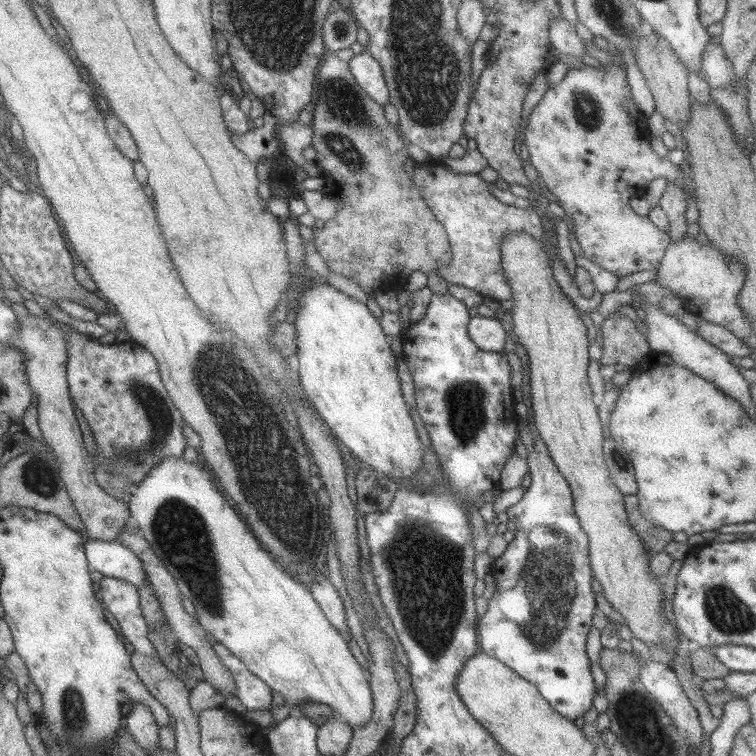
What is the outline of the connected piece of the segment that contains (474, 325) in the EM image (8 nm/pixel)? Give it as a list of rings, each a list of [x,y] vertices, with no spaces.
[[[476,315],[469,320],[466,332],[479,350],[499,352],[506,349],[509,342],[504,329],[500,318],[484,318]]]

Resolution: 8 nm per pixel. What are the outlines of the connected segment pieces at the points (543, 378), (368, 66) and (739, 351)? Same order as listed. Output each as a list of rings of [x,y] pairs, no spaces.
[[[513,233],[507,234],[508,236],[502,241],[500,252],[501,252],[501,271],[503,271],[503,275],[505,275],[505,279],[507,279],[507,283],[509,283],[509,291],[511,291],[511,301],[512,301],[512,310],[511,316],[513,320],[513,334],[514,339],[518,344],[518,347],[521,350],[521,354],[525,354],[525,361],[528,364],[528,367],[531,368],[531,372],[529,372],[529,380],[531,384],[530,390],[530,402],[533,413],[533,423],[535,424],[538,436],[543,440],[545,446],[547,446],[547,450],[549,452],[549,457],[553,462],[553,465],[557,468],[557,470],[561,473],[561,476],[565,478],[569,488],[572,492],[573,498],[573,506],[575,511],[575,516],[581,526],[581,530],[587,534],[588,538],[588,552],[589,552],[589,560],[590,567],[592,570],[592,578],[595,578],[597,582],[599,582],[599,586],[601,586],[601,593],[604,595],[605,600],[615,609],[625,621],[625,626],[631,630],[631,634],[637,640],[641,640],[641,642],[645,642],[647,646],[657,646],[657,648],[665,648],[667,653],[670,655],[670,659],[668,660],[668,664],[671,665],[671,670],[673,670],[673,664],[675,664],[675,648],[677,648],[677,635],[675,635],[675,631],[673,631],[673,626],[667,621],[663,611],[661,611],[661,579],[659,577],[653,577],[651,573],[649,573],[649,558],[651,555],[643,549],[643,543],[641,543],[641,539],[639,539],[639,535],[635,534],[635,531],[631,529],[631,525],[629,525],[626,510],[623,500],[623,493],[613,484],[611,480],[608,469],[606,468],[603,454],[602,454],[602,444],[603,444],[603,425],[599,422],[597,407],[591,401],[592,392],[589,388],[589,383],[587,383],[587,362],[589,362],[589,358],[587,355],[587,330],[583,325],[581,320],[581,314],[578,312],[577,308],[573,303],[569,302],[568,298],[561,292],[561,288],[557,285],[553,278],[553,274],[551,274],[551,258],[549,256],[550,252],[545,252],[545,248],[541,247],[537,242],[534,242],[529,236],[526,236],[525,233]]]
[[[365,50],[347,61],[355,82],[381,107],[389,101],[388,88],[377,60]]]
[[[700,320],[696,327],[696,335],[699,335],[703,340],[709,342],[713,346],[719,348],[733,360],[742,356],[751,354],[752,348],[745,345],[740,338],[737,338],[727,328],[711,324],[705,320]]]

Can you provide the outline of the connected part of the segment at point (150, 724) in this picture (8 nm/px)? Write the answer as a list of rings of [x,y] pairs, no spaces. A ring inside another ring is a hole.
[[[131,703],[130,711],[123,719],[123,726],[146,753],[153,754],[159,748],[159,728],[145,704]]]

